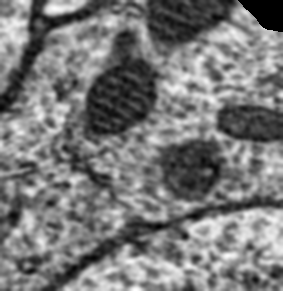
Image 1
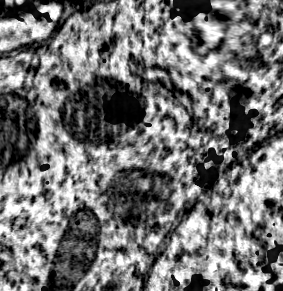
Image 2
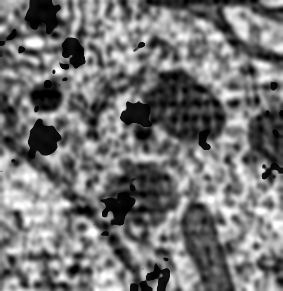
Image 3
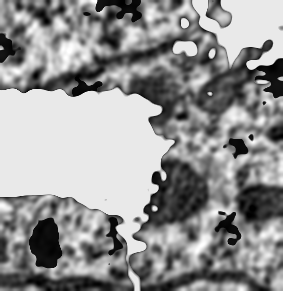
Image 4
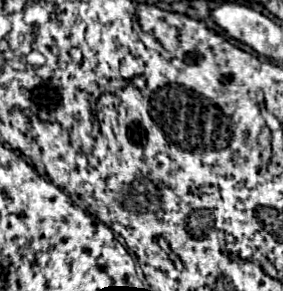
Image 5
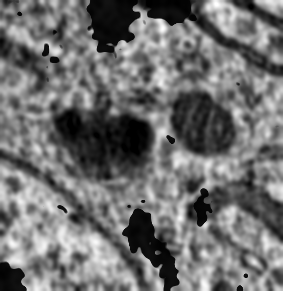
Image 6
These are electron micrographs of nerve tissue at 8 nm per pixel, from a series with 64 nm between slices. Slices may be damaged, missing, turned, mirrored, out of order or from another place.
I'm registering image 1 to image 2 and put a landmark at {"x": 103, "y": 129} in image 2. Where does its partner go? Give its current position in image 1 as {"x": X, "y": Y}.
{"x": 133, "y": 106}

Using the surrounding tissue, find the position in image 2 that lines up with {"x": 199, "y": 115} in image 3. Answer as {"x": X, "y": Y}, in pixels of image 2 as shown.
{"x": 82, "y": 120}

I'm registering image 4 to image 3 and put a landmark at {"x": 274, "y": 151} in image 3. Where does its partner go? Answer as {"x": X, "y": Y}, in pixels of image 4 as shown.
{"x": 256, "y": 191}

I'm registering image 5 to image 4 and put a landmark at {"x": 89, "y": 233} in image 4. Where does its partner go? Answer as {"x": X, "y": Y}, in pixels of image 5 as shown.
{"x": 123, "y": 44}

